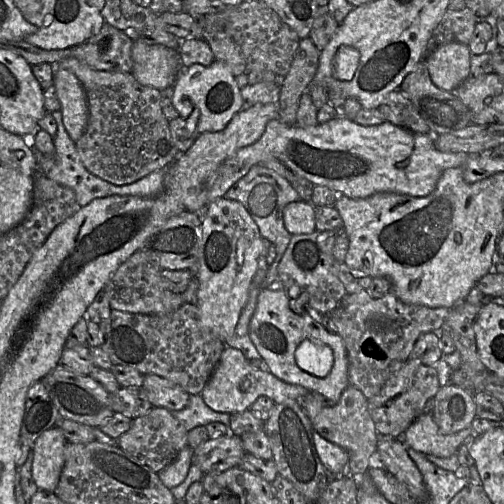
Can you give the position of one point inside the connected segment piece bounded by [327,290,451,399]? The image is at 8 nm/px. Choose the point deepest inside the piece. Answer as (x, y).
(379, 334)

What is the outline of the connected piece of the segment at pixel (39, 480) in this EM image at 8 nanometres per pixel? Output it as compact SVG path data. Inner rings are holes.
M59 427L48 429L34 441L32 477L39 490L54 493L64 466L66 443Z

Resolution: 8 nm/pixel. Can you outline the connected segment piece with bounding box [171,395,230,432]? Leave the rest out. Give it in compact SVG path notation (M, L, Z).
M190 395L189 404L182 410L171 411L189 432L197 426L206 426L211 422L221 422L230 426L230 414L216 412L208 407L201 395Z

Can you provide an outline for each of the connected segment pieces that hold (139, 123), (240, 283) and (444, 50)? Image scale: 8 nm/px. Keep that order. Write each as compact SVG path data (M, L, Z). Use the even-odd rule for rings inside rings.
M74 57L49 64L72 72L85 90L88 123L75 143L90 173L114 185L127 185L168 167L178 157L180 153L172 140L169 121L162 112L163 92L140 84L132 73L96 70Z
M223 197L209 204L202 220L202 243L197 264L197 307L202 326L223 342L234 334L248 302L263 251L262 239L257 224L240 202Z
M448 42L430 51L423 62L432 82L442 90L452 91L470 77L470 56L468 44Z

